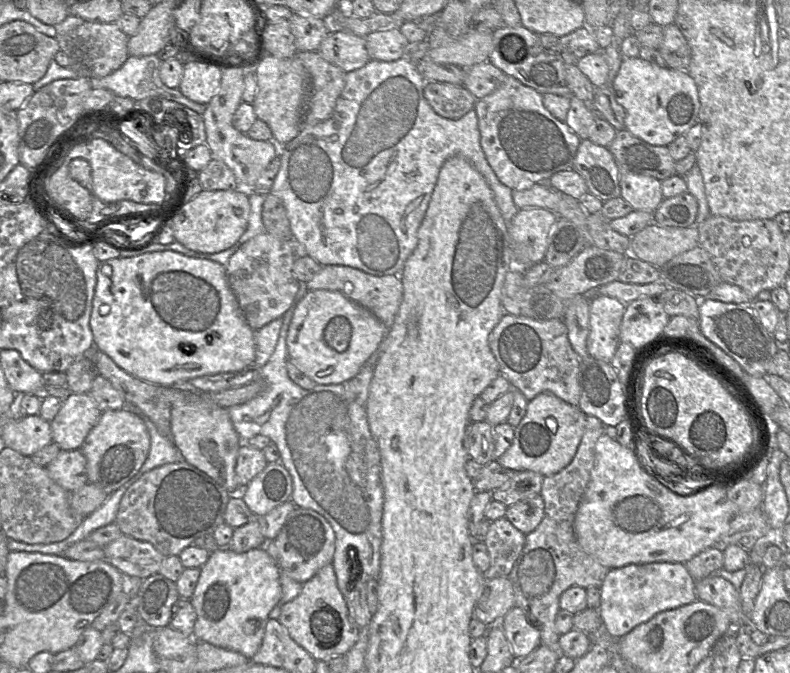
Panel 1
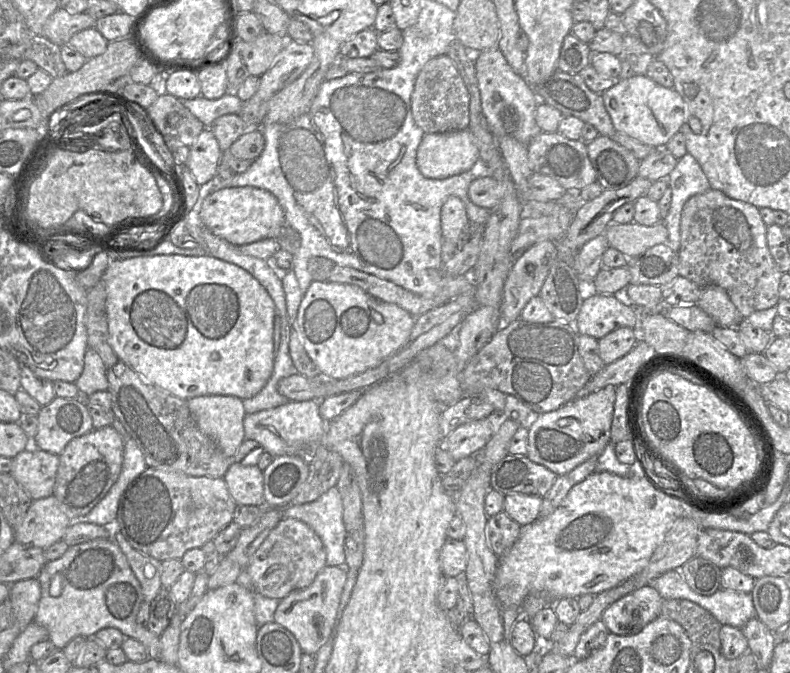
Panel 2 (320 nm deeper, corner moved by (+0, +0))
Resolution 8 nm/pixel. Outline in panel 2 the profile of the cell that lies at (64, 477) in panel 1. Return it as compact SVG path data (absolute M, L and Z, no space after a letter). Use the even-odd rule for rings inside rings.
M29 446L12 461L11 475L33 500L53 495L59 455Z

